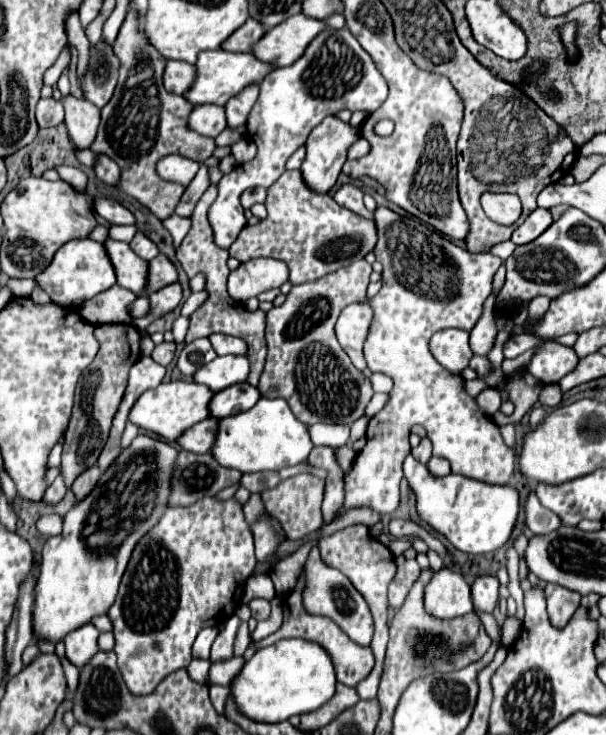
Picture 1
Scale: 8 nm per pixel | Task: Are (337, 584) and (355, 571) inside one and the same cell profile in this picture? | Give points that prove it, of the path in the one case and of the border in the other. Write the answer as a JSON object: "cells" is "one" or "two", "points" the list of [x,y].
{"cells":"two","points":[[317,545],[323,562],[331,568],[340,570],[347,576],[351,584],[359,591],[364,601],[369,605],[374,622],[374,634],[370,647]]}

